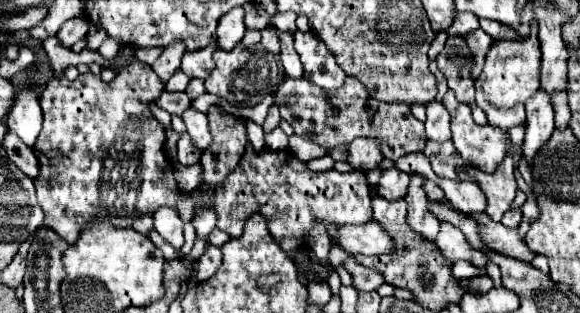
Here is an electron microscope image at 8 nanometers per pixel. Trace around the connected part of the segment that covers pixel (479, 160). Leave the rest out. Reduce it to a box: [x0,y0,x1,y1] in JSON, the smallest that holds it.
[442,92,506,172]

